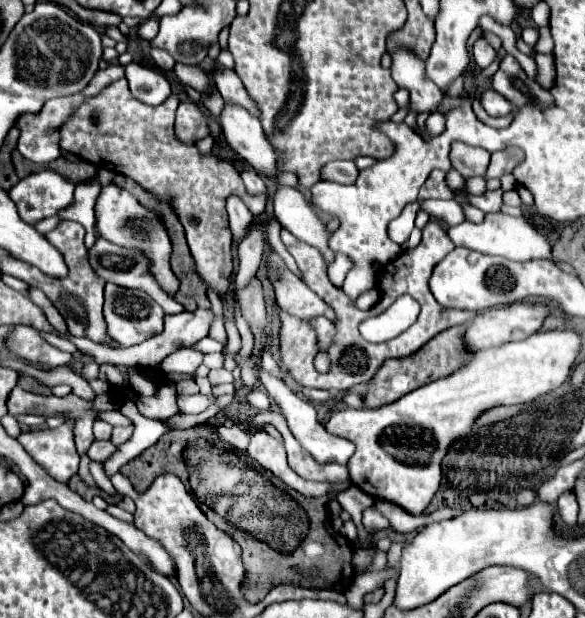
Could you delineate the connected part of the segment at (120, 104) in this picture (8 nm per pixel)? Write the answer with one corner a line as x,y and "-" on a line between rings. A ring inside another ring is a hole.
121,78
109,84
109,88
105,88
97,98
91,98
85,106
75,110
69,122
61,128
61,148
91,162
99,170
107,168
131,178
145,192
171,204
185,228
187,244
197,264
197,274
207,282
207,286
213,286
223,294
229,290
229,278
233,272
225,198
229,194
237,194
249,206
251,214
261,216
265,212
269,192
265,190
251,196
233,164
217,158
215,154
201,156
197,146
179,142
173,132
179,102
179,96
171,94
163,104
147,106
133,98
127,88
127,80

